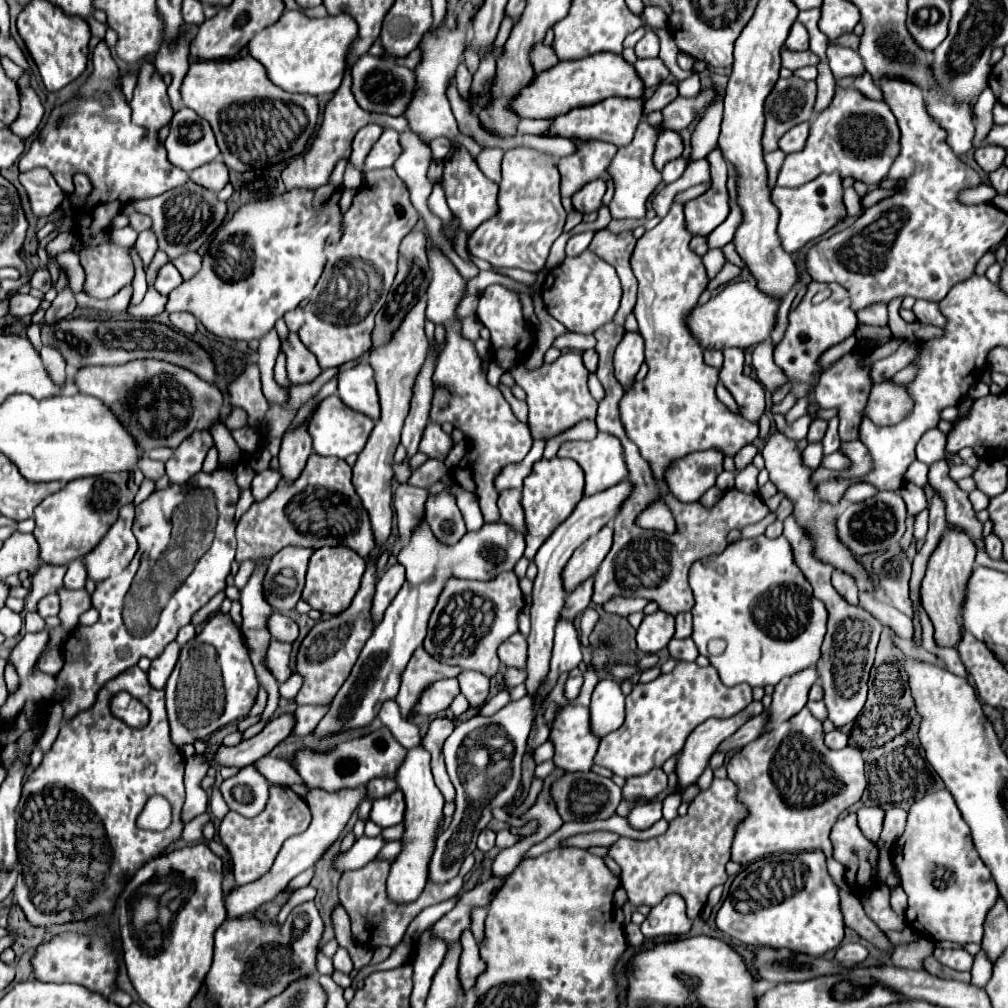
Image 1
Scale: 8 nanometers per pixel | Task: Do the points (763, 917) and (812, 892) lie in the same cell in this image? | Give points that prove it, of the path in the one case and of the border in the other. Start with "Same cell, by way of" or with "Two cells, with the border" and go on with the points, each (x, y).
Same cell, by way of (793, 918)

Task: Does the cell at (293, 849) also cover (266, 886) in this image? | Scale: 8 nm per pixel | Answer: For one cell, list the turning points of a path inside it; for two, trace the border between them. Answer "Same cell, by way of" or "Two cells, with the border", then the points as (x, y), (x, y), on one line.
Same cell, by way of (277, 868)

